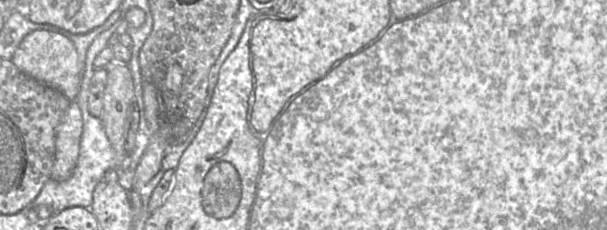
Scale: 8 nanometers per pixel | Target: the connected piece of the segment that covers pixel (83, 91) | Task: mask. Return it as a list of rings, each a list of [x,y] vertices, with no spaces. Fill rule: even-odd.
[[[120,18],[113,26],[105,32],[99,34],[91,43],[86,53],[84,62],[83,75],[79,93],[75,99],[78,104],[83,119],[83,131],[80,142],[80,150],[76,167],[71,176],[62,182],[49,180],[42,188],[39,195],[30,205],[30,207],[46,207],[49,211],[61,211],[68,207],[81,206],[90,208],[93,201],[93,192],[96,185],[104,179],[105,173],[108,170],[115,170],[120,175],[119,183],[127,191],[133,187],[134,168],[131,157],[128,155],[117,155],[113,149],[102,124],[102,121],[93,116],[88,105],[88,93],[91,77],[95,70],[93,62],[97,55],[108,46],[109,40],[113,35],[120,35],[128,29],[128,23],[124,18]]]

